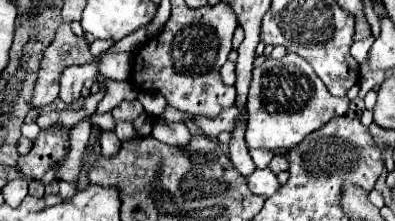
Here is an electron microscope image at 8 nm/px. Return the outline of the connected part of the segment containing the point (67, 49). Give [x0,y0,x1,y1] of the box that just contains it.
[32,23,94,105]

